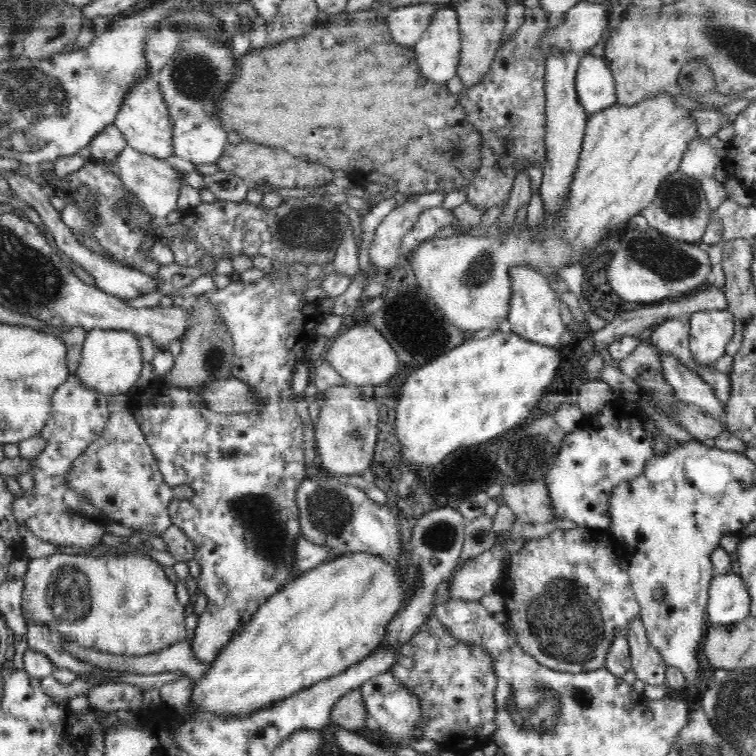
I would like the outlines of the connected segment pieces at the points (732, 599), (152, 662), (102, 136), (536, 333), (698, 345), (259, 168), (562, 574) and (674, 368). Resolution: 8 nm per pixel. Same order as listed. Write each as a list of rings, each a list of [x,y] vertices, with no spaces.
[[[730,573],[713,576],[707,602],[708,622],[724,626],[744,620],[749,615],[750,593],[740,575]]]
[[[186,640],[168,645],[168,648],[163,648],[158,652],[142,656],[113,655],[83,647],[72,641],[64,641],[63,648],[65,648],[65,651],[68,652],[68,654],[71,654],[74,658],[77,658],[82,662],[90,663],[94,667],[98,666],[101,669],[110,668],[115,672],[127,671],[129,673],[132,672],[133,674],[141,675],[156,675],[164,672],[182,672],[194,681],[198,681],[209,672],[208,668],[210,668],[210,663],[198,660],[198,657],[196,657],[194,651],[192,651],[192,647],[190,647],[190,643]]]
[[[109,124],[90,141],[91,160],[112,162],[127,147],[122,131]]]
[[[516,265],[509,270],[511,280],[511,299],[507,318],[514,333],[526,340],[552,347],[560,345],[560,335],[567,330],[560,317],[561,301],[554,285],[542,273],[528,267]]]
[[[726,308],[692,312],[689,347],[695,364],[714,367],[718,358],[726,354],[726,344],[734,336],[735,316]]]
[[[242,140],[240,144],[228,143],[224,152],[216,160],[220,171],[237,174],[240,178],[253,181],[259,185],[271,185],[280,188],[304,188],[334,182],[333,169],[324,165],[305,161],[292,156],[280,147],[259,145],[254,141]]]
[[[585,527],[555,529],[544,538],[540,538],[540,540],[526,541],[523,550],[506,562],[506,569],[501,578],[501,583],[496,588],[496,592],[502,595],[504,599],[504,611],[507,613],[507,618],[512,624],[512,630],[516,633],[516,643],[524,649],[526,654],[533,656],[542,666],[557,670],[558,672],[578,673],[598,670],[604,667],[605,658],[614,636],[618,633],[627,636],[629,622],[636,617],[640,617],[639,612],[641,608],[636,600],[635,592],[627,573],[630,553],[631,551],[623,542],[620,542],[616,537],[611,537],[610,530],[593,531]]]
[[[659,352],[661,371],[666,382],[673,388],[676,399],[688,402],[704,413],[722,422],[725,415],[725,406],[718,401],[712,386],[698,373],[688,369],[678,361],[678,357]]]

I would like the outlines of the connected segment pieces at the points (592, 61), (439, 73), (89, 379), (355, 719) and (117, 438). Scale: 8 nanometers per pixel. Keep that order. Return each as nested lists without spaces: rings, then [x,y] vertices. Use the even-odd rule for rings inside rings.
[[[583,54],[574,85],[580,105],[590,115],[616,104],[616,81],[602,57]]]
[[[440,6],[432,16],[429,27],[423,32],[422,38],[416,42],[412,50],[422,77],[428,81],[444,84],[456,77],[461,56],[461,34],[455,7]]]
[[[90,330],[85,336],[79,367],[75,375],[80,382],[102,395],[125,395],[140,378],[144,365],[139,337],[125,330]]]
[[[359,688],[350,690],[340,697],[340,700],[331,708],[330,718],[333,724],[356,731],[366,726],[366,720],[368,720],[366,714],[366,705]]]
[[[131,409],[113,412],[104,433],[74,460],[68,483],[103,516],[146,535],[161,536],[171,524],[168,504],[172,487],[163,480],[159,465]]]

